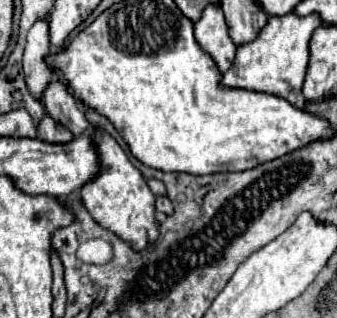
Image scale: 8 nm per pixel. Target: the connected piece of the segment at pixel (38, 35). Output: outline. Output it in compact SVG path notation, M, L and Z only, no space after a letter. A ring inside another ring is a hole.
M39 18L27 34L27 46L25 46L25 56L23 56L25 80L29 86L29 92L35 98L41 98L45 86L53 80L53 68L45 62L49 54L51 54L49 20Z

